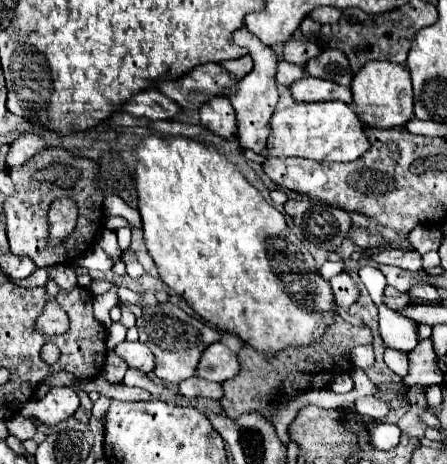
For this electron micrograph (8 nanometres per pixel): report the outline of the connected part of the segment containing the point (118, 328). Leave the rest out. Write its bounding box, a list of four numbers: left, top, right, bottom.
[106,322,127,350]

